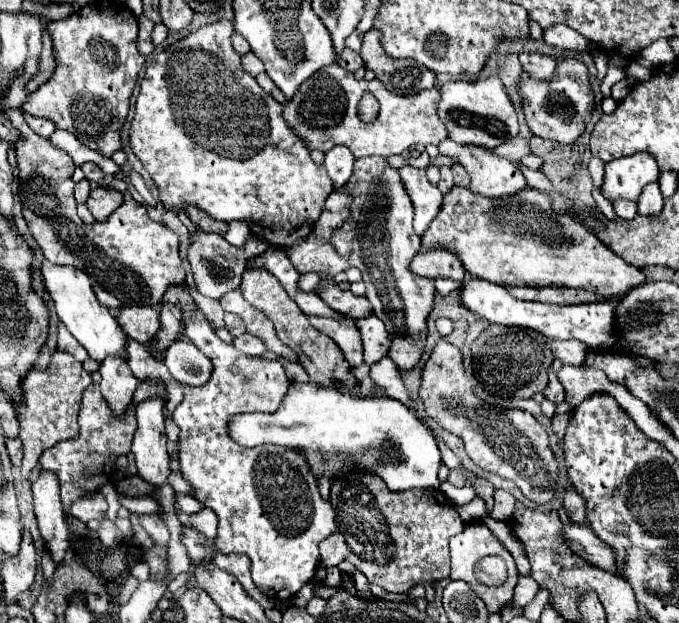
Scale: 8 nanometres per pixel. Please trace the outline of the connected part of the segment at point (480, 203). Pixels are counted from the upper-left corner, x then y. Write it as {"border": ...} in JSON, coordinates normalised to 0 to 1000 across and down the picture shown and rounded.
{"border":[[[670,299],[649,327],[647,343],[629,363],[620,379],[620,408],[629,401],[664,401],[682,424],[682,430],[717,453],[726,456],[750,456],[750,459],[844,459],[859,465],[873,465],[894,478],[912,478],[923,465],[935,462],[935,456],[947,456],[953,446],[944,433],[923,424],[912,414],[900,398],[888,395],[888,388],[870,376],[859,360],[853,360],[841,343],[823,343],[811,331],[811,318],[797,305],[776,299],[761,311],[741,318],[717,318],[708,311],[697,311],[691,302]]]}

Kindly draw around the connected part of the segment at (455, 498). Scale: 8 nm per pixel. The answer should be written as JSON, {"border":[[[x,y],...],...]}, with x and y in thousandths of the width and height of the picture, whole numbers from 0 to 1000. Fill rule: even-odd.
{"border":[[[660,772],[649,775],[648,787],[670,812],[685,811],[701,796],[698,785],[688,782],[672,783]]]}

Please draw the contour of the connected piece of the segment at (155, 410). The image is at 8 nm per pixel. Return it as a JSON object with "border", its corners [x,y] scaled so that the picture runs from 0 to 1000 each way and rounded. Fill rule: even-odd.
{"border":[[[219,639],[202,652],[202,681],[205,687],[199,690],[196,716],[193,726],[199,732],[199,748],[202,748],[202,764],[211,767],[214,774],[225,780],[240,780],[249,777],[249,729],[246,729],[246,703],[243,703],[243,674],[240,674],[240,642],[234,639]]]}

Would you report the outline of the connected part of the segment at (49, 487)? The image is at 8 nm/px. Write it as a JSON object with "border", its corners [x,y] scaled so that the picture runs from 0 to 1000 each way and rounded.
{"border":[[[49,761],[49,806],[60,864],[81,909],[96,905],[102,883],[102,848],[87,806],[87,777],[78,761]]]}

